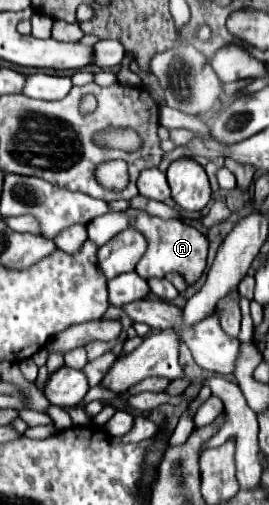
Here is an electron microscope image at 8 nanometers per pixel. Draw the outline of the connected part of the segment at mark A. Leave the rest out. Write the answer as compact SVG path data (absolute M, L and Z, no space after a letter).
M130 209L128 213L132 217L130 225L136 227L138 231L142 231L148 239L148 251L136 265L136 273L140 273L140 277L144 277L144 279L150 279L150 277L164 277L166 273L176 271L176 273L184 275L184 279L188 279L188 285L194 285L206 267L206 253L208 253L206 237L196 227L186 225L178 219L164 221L160 217L150 217L148 213L134 211L134 209Z

